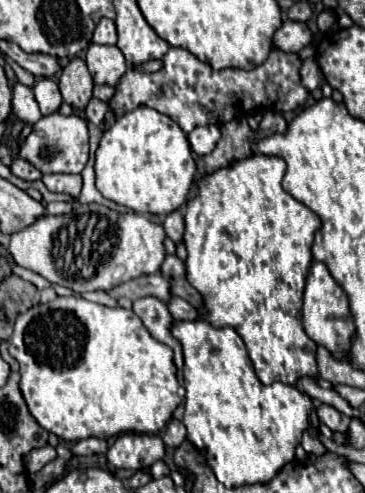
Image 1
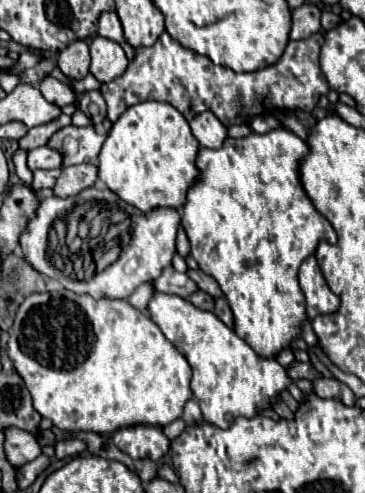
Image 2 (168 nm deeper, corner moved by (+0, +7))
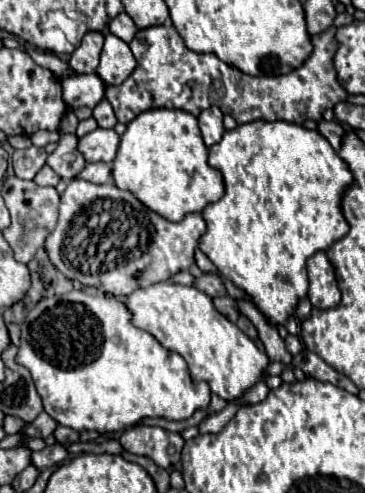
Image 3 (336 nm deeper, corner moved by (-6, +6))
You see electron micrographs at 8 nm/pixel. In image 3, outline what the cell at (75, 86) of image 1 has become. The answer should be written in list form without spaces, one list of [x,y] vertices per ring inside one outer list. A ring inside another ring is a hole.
[[[87,32],[79,48],[71,54],[69,66],[77,74],[93,74],[99,66],[99,52],[103,48],[103,40],[105,38],[101,32]]]

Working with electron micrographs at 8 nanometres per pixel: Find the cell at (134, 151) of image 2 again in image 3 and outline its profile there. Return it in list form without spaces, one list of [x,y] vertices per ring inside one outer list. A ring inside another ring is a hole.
[[[177,108],[145,110],[131,120],[121,136],[111,170],[121,190],[129,190],[169,222],[179,222],[189,212],[201,212],[203,206],[223,196],[223,178],[207,164],[207,146],[203,146],[197,118]]]

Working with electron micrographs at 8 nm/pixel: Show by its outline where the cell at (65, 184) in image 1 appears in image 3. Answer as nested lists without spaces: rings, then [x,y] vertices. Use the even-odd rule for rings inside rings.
[[[43,166],[39,172],[37,172],[37,176],[33,178],[39,186],[57,186],[59,184],[59,176],[49,168],[49,166]]]

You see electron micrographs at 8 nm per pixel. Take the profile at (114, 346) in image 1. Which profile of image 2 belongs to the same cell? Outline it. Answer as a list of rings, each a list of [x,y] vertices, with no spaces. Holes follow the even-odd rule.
[[[63,291],[63,293],[33,293],[29,295],[17,309],[15,315],[15,323],[9,331],[11,339],[9,339],[9,359],[13,361],[17,373],[23,377],[31,397],[33,397],[33,405],[37,409],[37,413],[41,417],[47,417],[53,421],[55,427],[63,429],[63,431],[93,431],[93,433],[113,433],[121,427],[129,427],[129,425],[157,425],[157,427],[165,427],[171,421],[179,419],[183,413],[185,403],[193,397],[191,387],[189,387],[189,379],[191,379],[191,367],[185,361],[185,357],[165,339],[165,335],[161,333],[161,329],[151,321],[151,317],[139,309],[135,309],[129,301],[125,299],[93,299],[91,295],[77,295],[73,291]]]

